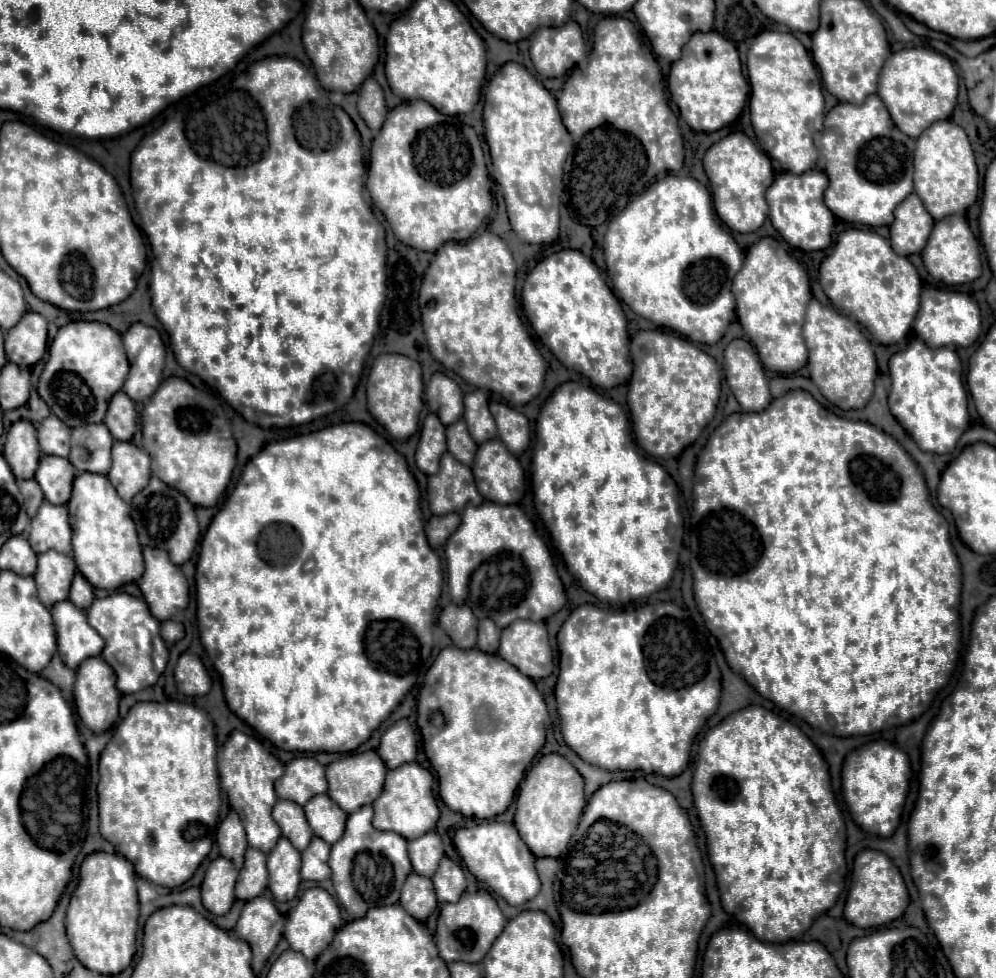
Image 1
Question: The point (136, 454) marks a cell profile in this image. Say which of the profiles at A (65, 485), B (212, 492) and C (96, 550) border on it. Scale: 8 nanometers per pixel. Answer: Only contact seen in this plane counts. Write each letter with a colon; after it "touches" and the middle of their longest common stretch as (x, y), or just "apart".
A: apart
B: touches (151, 460)
C: touches (116, 490)

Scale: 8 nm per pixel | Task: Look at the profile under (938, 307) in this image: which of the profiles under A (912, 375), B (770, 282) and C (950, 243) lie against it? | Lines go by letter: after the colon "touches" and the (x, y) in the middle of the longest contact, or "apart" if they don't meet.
A: touches (930, 345)
B: apart
C: touches (945, 287)

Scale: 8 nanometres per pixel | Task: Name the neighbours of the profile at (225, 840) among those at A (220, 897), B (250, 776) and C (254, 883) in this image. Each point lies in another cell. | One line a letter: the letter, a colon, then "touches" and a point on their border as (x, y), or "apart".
A: touches (230, 861)
B: touches (242, 825)
C: touches (244, 859)

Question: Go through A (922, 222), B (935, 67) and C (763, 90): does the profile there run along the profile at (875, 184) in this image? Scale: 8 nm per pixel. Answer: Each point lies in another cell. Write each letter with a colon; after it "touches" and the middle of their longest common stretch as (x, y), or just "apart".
A: touches (897, 205)
B: touches (892, 118)
C: touches (816, 136)

